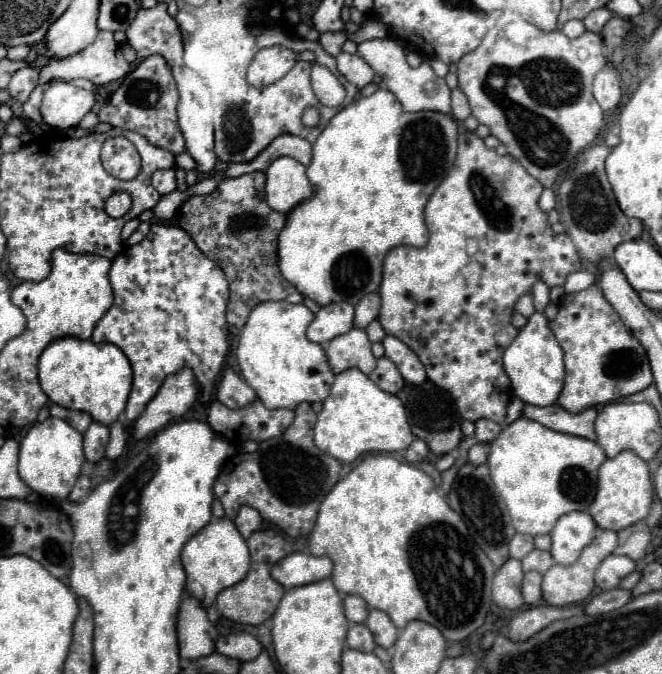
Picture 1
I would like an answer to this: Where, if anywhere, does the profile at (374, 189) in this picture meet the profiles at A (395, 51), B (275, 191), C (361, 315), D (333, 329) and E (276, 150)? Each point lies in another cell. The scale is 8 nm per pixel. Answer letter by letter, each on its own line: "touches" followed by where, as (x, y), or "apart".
A: touches (413, 111)
B: touches (310, 196)
C: touches (365, 295)
D: touches (338, 301)
E: touches (311, 155)

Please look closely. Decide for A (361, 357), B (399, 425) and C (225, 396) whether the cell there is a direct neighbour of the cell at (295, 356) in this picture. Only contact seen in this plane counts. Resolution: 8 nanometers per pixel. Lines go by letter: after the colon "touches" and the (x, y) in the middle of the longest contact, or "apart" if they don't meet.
A: touches (328, 360)
B: touches (330, 389)
C: touches (247, 383)

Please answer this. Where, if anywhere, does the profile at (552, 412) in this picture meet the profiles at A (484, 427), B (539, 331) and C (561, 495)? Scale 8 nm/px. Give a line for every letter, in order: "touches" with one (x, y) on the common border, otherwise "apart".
A: apart
B: touches (541, 406)
C: touches (557, 431)

